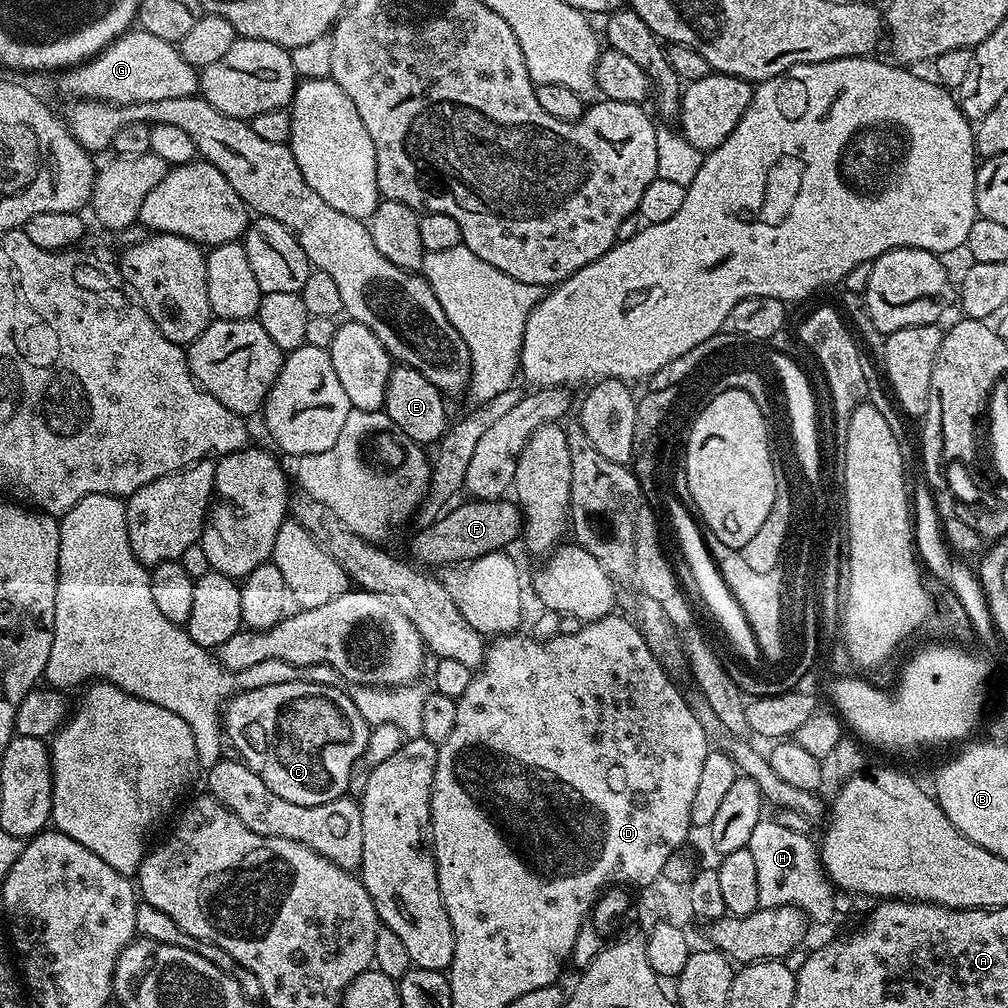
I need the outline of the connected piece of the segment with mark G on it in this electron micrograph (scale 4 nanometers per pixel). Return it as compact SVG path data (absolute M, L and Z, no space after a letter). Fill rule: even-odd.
M143 30L124 32L95 57L67 69L60 77L60 88L68 98L106 100L110 104L162 102L162 98L186 98L200 91L199 71L182 58L179 47Z

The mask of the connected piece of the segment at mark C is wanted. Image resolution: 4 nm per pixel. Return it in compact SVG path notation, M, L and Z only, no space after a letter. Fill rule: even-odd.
M297 678L236 693L223 709L222 732L227 743L229 740L236 747L235 755L254 770L254 774L262 778L278 798L286 798L286 802L294 802L298 806L318 806L337 800L349 791L352 771L360 755L367 750L373 729L366 718L358 714L358 706L354 706L345 689L343 692L340 686L311 684L306 679Z

